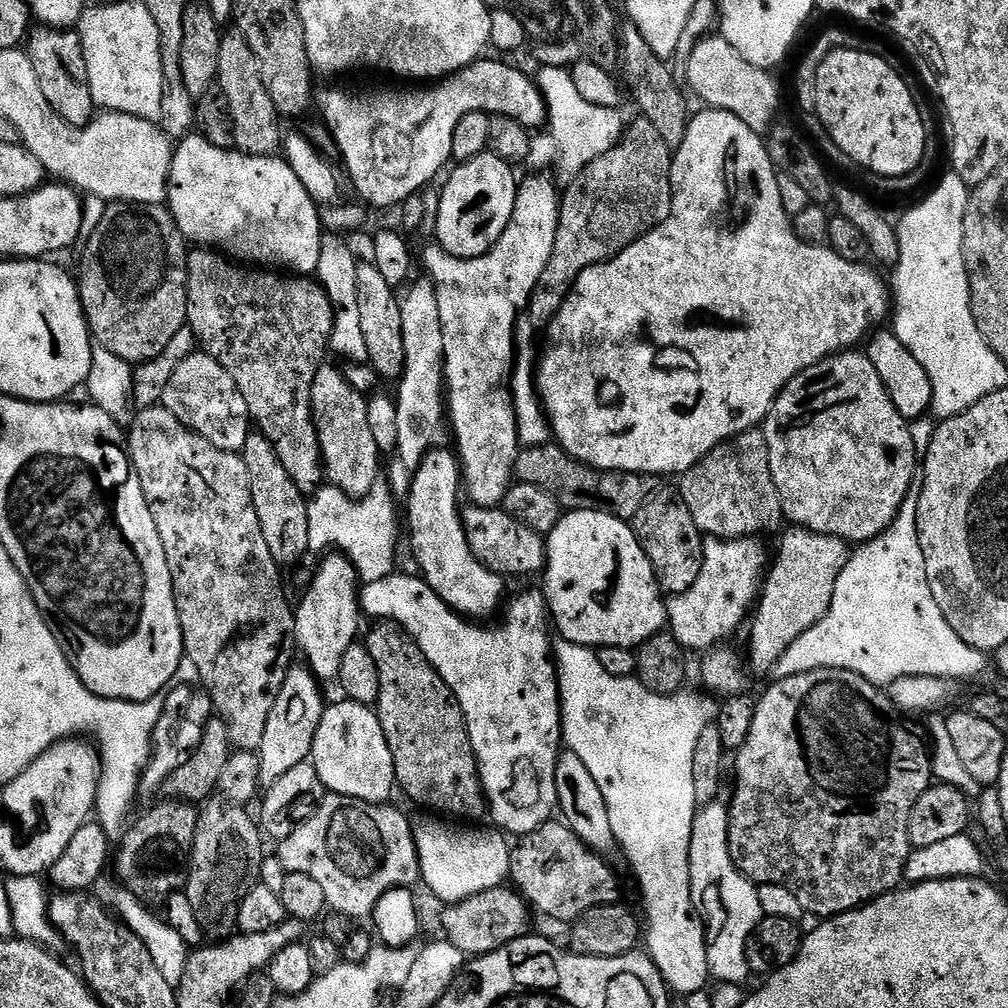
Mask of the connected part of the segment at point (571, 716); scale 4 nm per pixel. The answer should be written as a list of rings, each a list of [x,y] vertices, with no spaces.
[[[563,638],[557,639],[554,644],[554,659],[556,661],[556,676],[560,680],[560,723],[562,725],[562,740],[567,751],[578,754],[582,758],[582,766],[590,770],[594,777],[594,782],[598,782],[598,790],[602,790],[602,798],[606,798],[606,810],[610,810],[610,830],[614,830],[614,838],[619,851],[624,851],[626,859],[632,863],[632,868],[636,871],[636,880],[640,883],[640,892],[644,895],[644,908],[652,912],[646,916],[646,944],[648,940],[647,955],[651,956],[656,963],[656,969],[662,974],[665,984],[673,993],[676,992],[680,998],[685,998],[695,991],[707,989],[710,984],[708,974],[708,943],[704,941],[704,922],[695,911],[680,912],[687,906],[688,900],[693,899],[692,879],[690,878],[690,842],[692,841],[692,831],[694,830],[694,818],[698,811],[695,802],[693,783],[693,761],[694,750],[697,749],[698,738],[701,737],[702,730],[713,723],[718,711],[717,701],[711,700],[708,696],[699,696],[696,692],[681,690],[675,696],[660,696],[657,692],[652,692],[645,684],[641,684],[639,679],[614,678],[614,674],[606,674],[602,670],[602,662],[598,662],[596,652],[591,648],[585,648],[583,644],[575,644]]]

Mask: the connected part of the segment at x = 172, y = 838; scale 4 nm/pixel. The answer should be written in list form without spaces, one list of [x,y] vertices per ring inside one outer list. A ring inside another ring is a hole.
[[[164,798],[161,804],[154,805],[149,812],[131,821],[114,852],[115,878],[143,902],[167,901],[169,896],[181,891],[188,880],[197,826],[198,812],[191,803]]]

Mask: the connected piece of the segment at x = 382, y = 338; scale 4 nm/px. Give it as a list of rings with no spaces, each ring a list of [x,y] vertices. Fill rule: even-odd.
[[[359,265],[357,300],[362,335],[366,341],[367,363],[381,379],[399,379],[405,368],[405,346],[402,337],[400,300],[395,289],[386,282],[376,266]]]

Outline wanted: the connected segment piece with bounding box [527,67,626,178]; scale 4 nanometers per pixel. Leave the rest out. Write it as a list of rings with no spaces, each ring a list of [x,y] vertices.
[[[541,67],[535,73],[534,79],[540,85],[540,92],[544,95],[545,102],[548,103],[548,123],[546,131],[543,133],[545,136],[533,143],[532,153],[527,158],[527,163],[536,167],[533,169],[544,170],[547,169],[544,168],[547,164],[556,163],[557,170],[565,172],[565,177],[571,178],[576,173],[581,172],[587,164],[594,162],[594,158],[606,154],[606,150],[610,150],[615,144],[619,144],[621,136],[626,131],[626,120],[619,116],[620,112],[615,108],[594,106],[590,102],[586,102],[586,98],[582,98],[582,94],[578,94],[578,88],[574,86],[571,71],[567,67]]]

